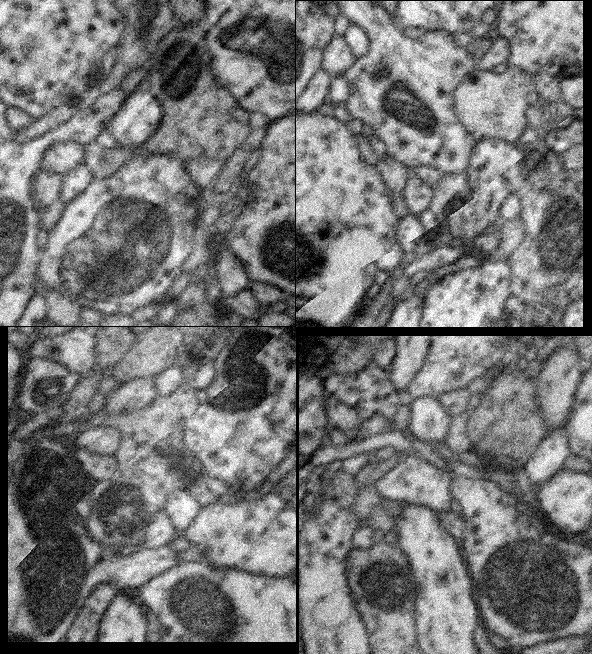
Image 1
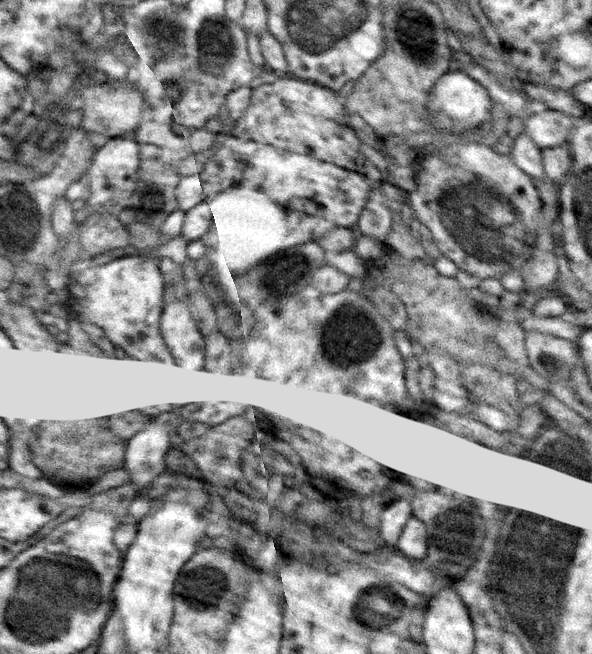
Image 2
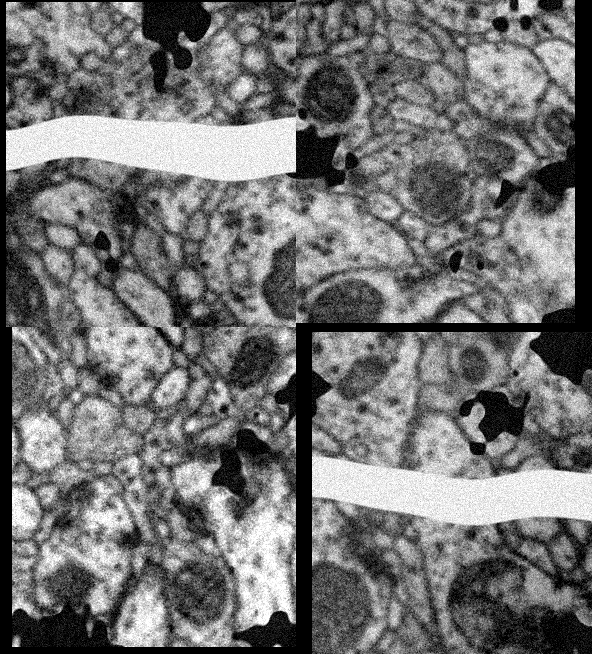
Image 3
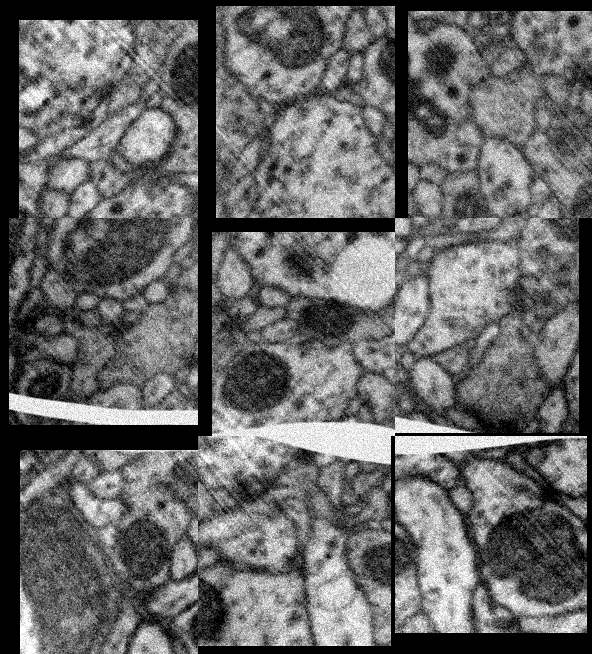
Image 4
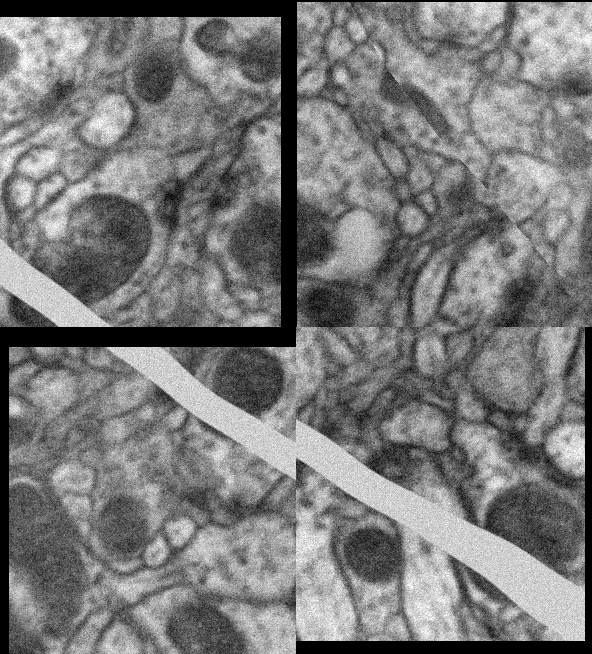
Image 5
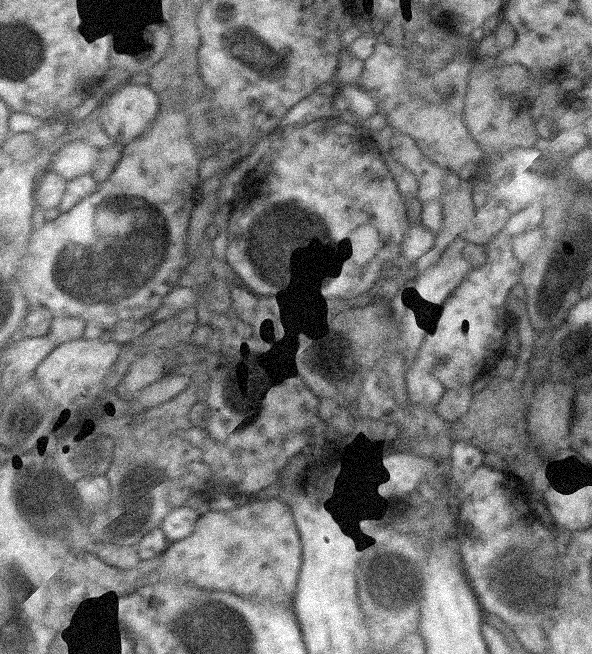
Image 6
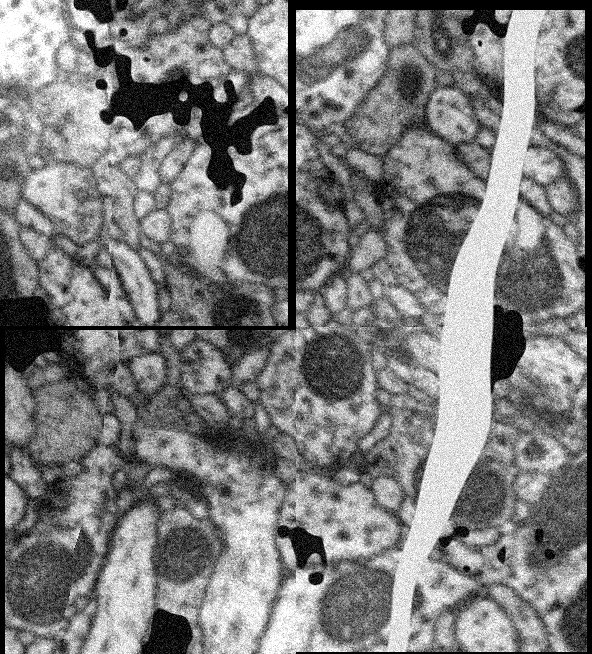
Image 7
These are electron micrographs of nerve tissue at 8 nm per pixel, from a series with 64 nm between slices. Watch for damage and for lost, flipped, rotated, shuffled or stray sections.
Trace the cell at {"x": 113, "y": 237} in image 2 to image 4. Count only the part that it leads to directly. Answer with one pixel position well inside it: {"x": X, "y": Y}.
{"x": 484, "y": 218}

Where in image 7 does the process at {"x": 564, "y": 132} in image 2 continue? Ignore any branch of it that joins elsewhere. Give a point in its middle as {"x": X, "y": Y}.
{"x": 542, "y": 166}

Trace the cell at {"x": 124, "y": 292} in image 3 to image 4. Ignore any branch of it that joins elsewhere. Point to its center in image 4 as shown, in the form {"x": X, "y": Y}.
{"x": 408, "y": 315}

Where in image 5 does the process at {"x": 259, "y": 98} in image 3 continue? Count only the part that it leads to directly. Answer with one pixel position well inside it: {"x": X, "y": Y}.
{"x": 309, "y": 84}

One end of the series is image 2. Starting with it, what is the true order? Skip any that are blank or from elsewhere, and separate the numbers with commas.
2, 4, 1, 5, 7, 6, 3

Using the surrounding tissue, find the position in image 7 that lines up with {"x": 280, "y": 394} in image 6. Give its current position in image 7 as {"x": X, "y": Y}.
{"x": 294, "y": 370}

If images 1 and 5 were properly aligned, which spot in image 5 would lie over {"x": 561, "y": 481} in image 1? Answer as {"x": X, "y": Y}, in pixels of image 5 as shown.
{"x": 563, "y": 426}

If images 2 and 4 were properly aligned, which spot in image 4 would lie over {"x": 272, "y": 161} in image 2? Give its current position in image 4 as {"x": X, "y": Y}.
{"x": 341, "y": 197}

